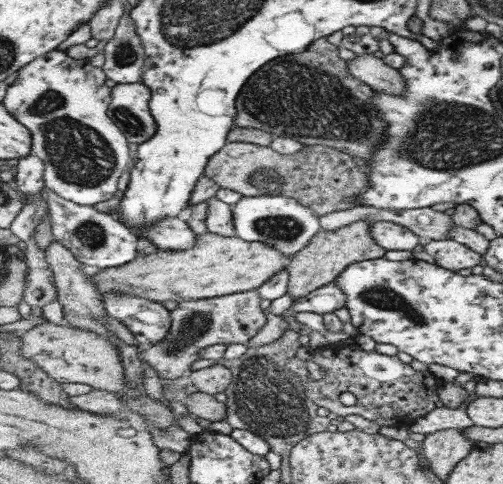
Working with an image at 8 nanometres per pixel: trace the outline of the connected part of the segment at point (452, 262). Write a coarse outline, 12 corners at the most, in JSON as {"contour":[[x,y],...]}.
{"contour":[[453,239],[424,242],[449,271],[472,269],[484,256]]}

